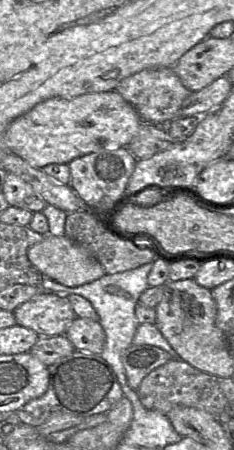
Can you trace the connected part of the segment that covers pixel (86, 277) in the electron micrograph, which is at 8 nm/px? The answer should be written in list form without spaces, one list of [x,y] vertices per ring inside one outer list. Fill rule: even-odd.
[[[46,235],[44,240],[28,249],[30,262],[42,273],[58,283],[76,287],[93,282],[104,276],[103,266],[90,254],[90,252],[64,236]]]

